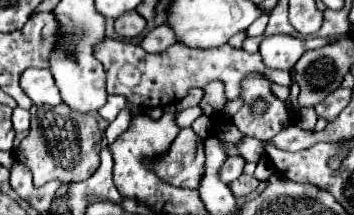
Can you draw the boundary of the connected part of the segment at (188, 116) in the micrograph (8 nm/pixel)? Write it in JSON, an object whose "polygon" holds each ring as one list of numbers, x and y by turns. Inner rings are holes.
{"polygon":[[193,106,193,108,185,108,181,112,175,114,175,120,177,120,177,126,179,128,187,128,193,124,193,120,197,120,199,116,203,114,203,110,199,106]]}

